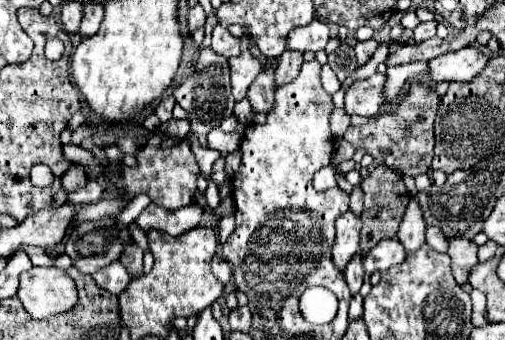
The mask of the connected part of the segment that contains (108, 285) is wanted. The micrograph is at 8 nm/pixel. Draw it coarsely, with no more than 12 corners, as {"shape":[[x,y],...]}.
{"shape":[[121,260],[93,274],[101,288],[119,296],[131,276]]}

